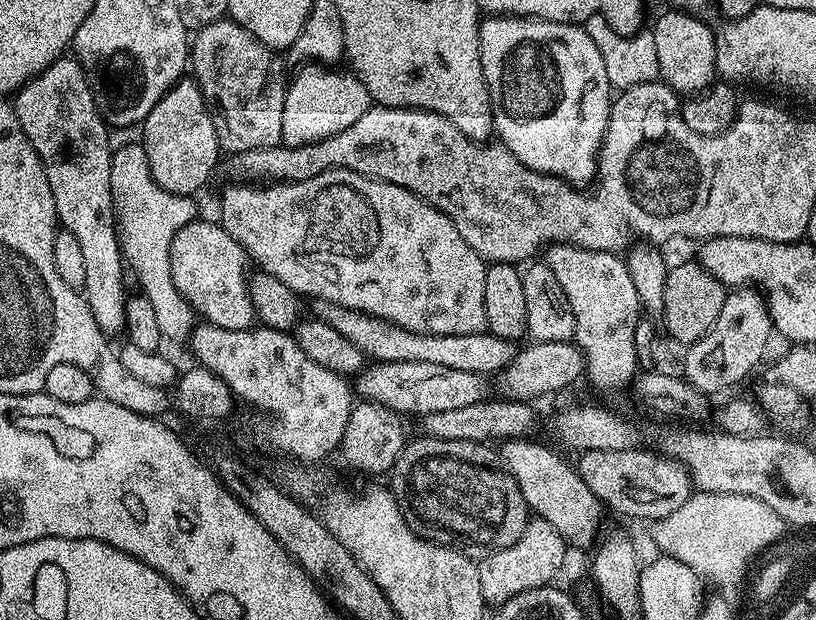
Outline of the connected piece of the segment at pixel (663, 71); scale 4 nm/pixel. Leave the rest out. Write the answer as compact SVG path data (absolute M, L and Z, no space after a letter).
M664 10L656 20L656 25L651 25L654 34L654 46L658 50L658 66L660 67L660 80L667 84L673 92L684 98L691 98L712 87L717 79L716 71L716 33L711 27L704 25L705 21L688 12Z

